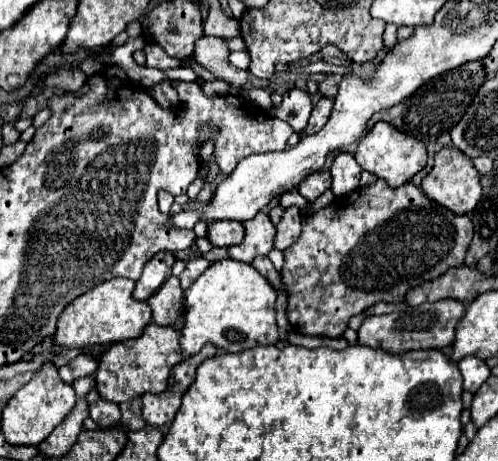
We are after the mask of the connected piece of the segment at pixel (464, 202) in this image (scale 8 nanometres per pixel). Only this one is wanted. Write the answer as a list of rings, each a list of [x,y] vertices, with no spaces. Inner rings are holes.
[[[454,146],[442,148],[434,156],[434,168],[422,180],[422,190],[426,190],[426,196],[430,196],[432,200],[436,200],[444,208],[450,208],[452,212],[458,212],[458,214],[466,214],[466,212],[474,210],[474,206],[478,204],[478,200],[482,196],[478,170],[474,168],[472,160],[466,158],[466,154]]]

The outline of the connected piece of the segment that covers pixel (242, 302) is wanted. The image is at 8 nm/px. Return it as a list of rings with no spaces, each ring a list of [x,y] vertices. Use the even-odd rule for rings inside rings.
[[[232,258],[218,260],[210,264],[210,268],[184,292],[186,294],[186,324],[182,328],[182,350],[186,356],[192,356],[202,350],[204,344],[214,344],[224,352],[244,352],[256,346],[270,346],[278,342],[278,326],[276,326],[276,290],[272,284],[258,272],[254,272],[252,264],[236,262]]]

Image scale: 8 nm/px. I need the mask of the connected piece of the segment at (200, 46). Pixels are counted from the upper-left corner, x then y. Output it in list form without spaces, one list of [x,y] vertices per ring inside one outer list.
[[[202,36],[196,42],[194,60],[202,68],[212,72],[216,78],[228,82],[232,86],[232,92],[238,94],[242,90],[242,86],[248,82],[248,72],[246,70],[238,70],[236,66],[232,66],[228,56],[230,56],[230,50],[228,50],[228,46],[224,44],[222,38]]]

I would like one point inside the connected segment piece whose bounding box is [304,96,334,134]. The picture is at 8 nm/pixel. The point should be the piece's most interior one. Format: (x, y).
(323, 107)

